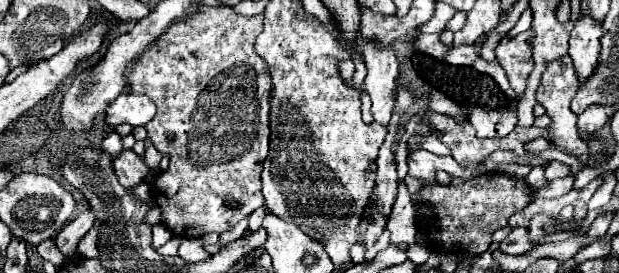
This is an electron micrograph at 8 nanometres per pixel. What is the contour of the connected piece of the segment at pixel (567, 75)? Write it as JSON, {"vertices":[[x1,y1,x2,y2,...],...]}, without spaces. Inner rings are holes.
{"vertices":[[566,54,566,56,562,56,560,60,548,64,546,72,542,74,542,84,538,86,536,100,538,100,540,104,544,104,546,114,552,118,552,124,550,124,550,128,554,130,552,142,558,144,560,148,564,148,566,152,576,154,576,156,586,164,588,144,578,136,578,132,576,132,576,114,570,110,570,100,574,98,574,94,578,92,578,88,580,88,580,84,578,84,578,74,576,74,576,70,574,70,574,64,572,64,570,56]]}

